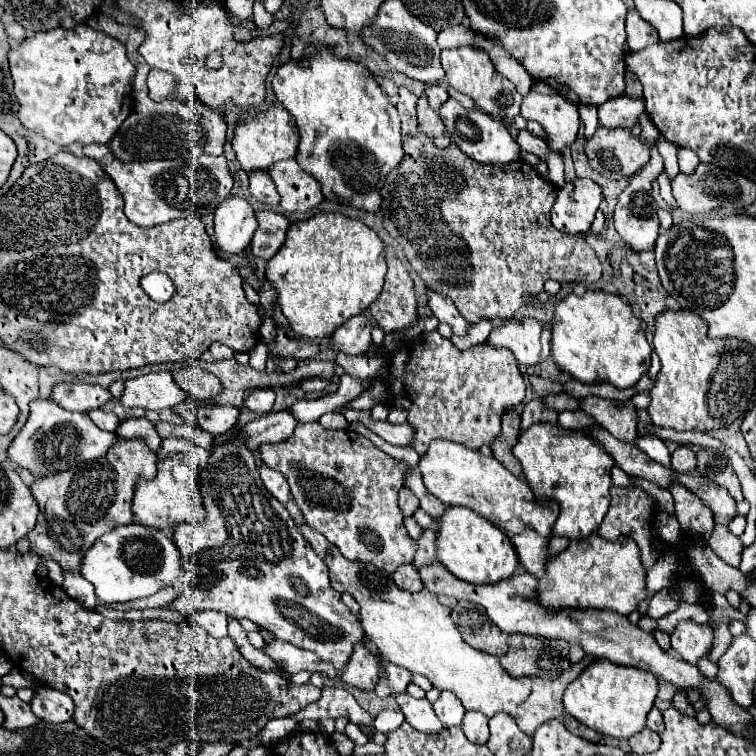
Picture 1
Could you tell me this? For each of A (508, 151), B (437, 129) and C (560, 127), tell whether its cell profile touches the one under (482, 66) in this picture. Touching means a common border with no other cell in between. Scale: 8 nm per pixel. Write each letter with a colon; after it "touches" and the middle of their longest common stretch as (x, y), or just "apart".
A: touches (490, 115)
B: apart
C: touches (520, 105)

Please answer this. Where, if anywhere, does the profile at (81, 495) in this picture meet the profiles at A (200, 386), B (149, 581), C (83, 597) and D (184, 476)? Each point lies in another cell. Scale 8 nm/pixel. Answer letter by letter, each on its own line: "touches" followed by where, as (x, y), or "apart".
A: apart
B: touches (98, 539)
C: touches (71, 571)
D: touches (135, 490)

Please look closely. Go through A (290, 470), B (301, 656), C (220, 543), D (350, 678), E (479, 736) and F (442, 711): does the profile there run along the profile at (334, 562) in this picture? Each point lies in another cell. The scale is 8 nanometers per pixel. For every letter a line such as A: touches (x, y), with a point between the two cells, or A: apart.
A: touches (342, 554)
B: apart
C: touches (320, 559)
D: touches (378, 655)
E: touches (479, 712)
F: touches (456, 697)

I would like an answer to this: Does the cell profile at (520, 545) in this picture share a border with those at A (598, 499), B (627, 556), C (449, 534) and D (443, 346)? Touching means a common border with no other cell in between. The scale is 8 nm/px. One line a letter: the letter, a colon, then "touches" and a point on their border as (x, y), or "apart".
A: touches (543, 500)
B: touches (545, 569)
C: touches (494, 525)
D: touches (452, 441)

